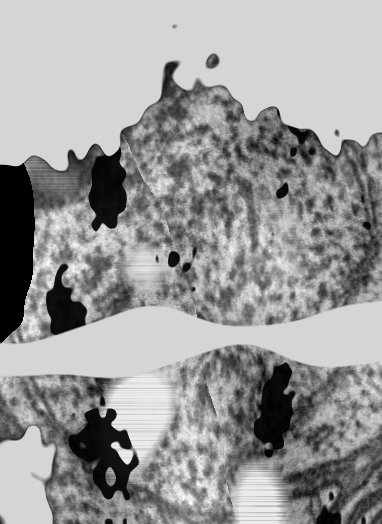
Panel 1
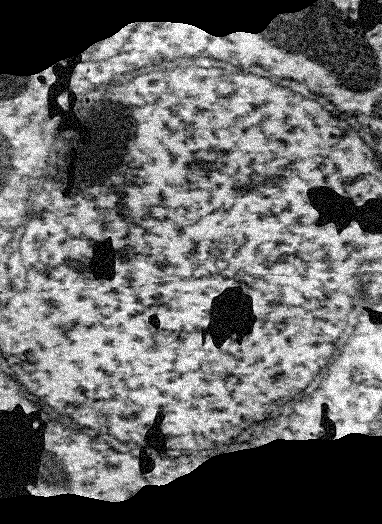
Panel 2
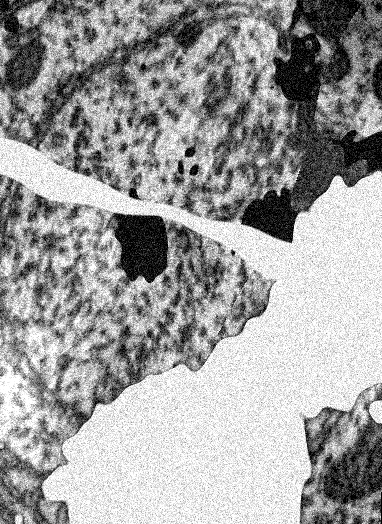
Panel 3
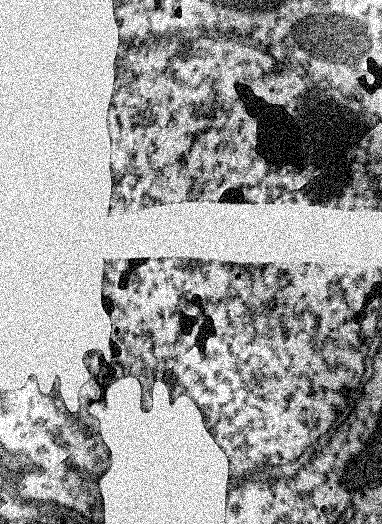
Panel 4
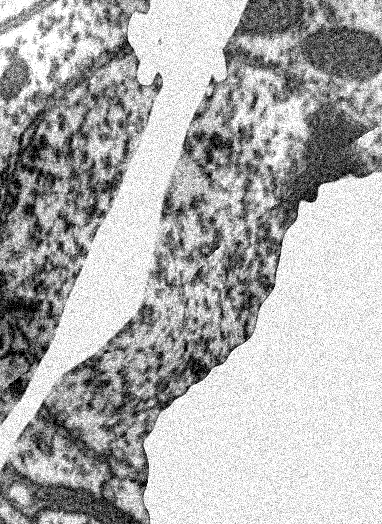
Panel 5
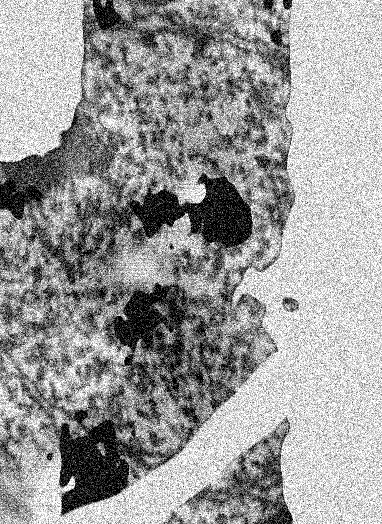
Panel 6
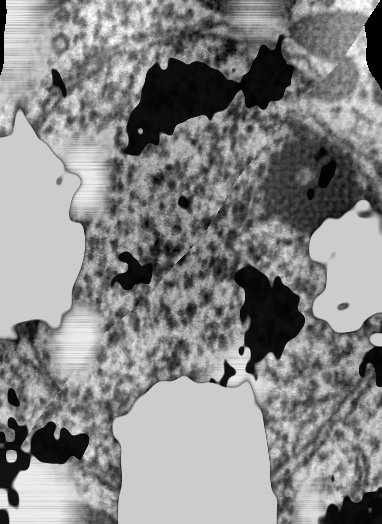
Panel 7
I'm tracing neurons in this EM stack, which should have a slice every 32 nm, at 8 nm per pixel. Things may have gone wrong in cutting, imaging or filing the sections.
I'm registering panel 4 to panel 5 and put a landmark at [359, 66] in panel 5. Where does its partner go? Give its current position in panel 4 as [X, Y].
[349, 51]

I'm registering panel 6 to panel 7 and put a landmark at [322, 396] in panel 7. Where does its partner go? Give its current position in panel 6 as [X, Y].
[30, 353]

